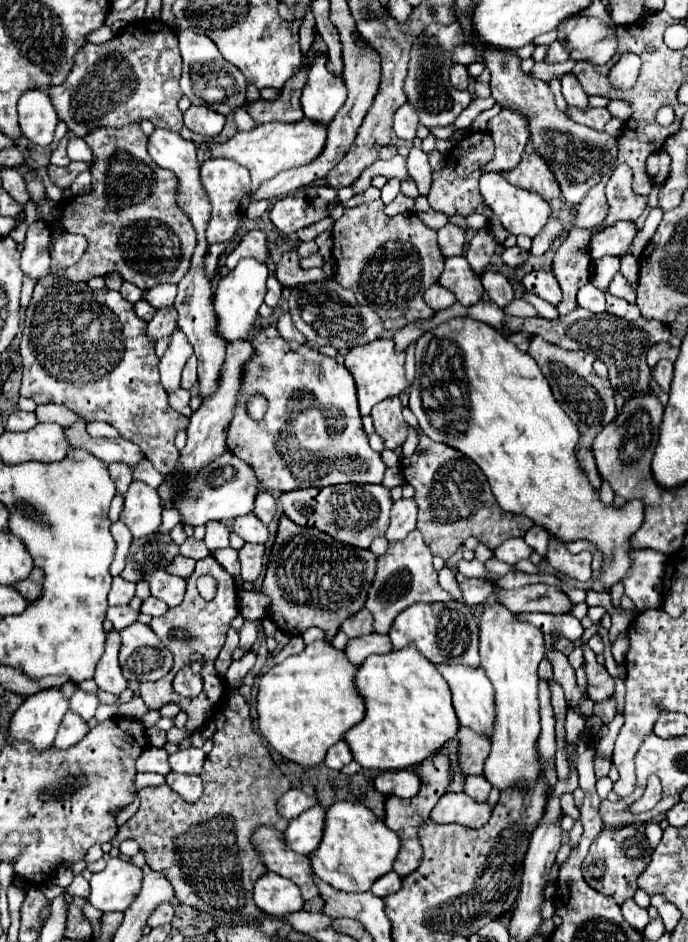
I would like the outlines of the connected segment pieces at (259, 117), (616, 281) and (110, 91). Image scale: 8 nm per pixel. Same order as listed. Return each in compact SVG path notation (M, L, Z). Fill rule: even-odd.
M303 68L297 74L293 74L293 78L289 78L289 82L283 86L281 96L277 100L267 102L267 100L259 98L255 102L249 102L245 106L249 116L257 124L265 124L265 122L299 122L299 120L303 120L299 98L301 98L301 90L305 88L303 84L307 82L307 70L309 68Z
M615 274L615 278L613 278L611 284L609 284L609 294L619 296L619 298L623 298L623 300L627 300L627 302L635 302L635 300L637 300L635 288L631 286L631 282L629 282L623 274Z
M139 20L127 24L115 38L105 44L85 44L77 50L77 58L67 80L61 86L51 86L49 96L57 108L61 120L67 122L69 130L75 136L85 136L99 126L125 126L131 122L139 122L143 118L151 120L153 126L175 130L183 128L183 114L177 108L179 98L183 96L179 88L181 76L181 54L177 46L177 32L159 20Z

